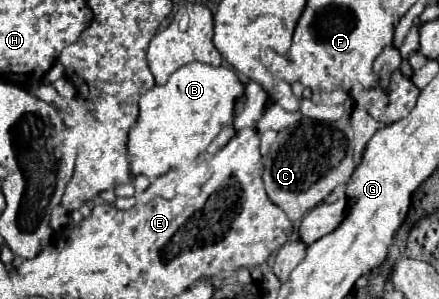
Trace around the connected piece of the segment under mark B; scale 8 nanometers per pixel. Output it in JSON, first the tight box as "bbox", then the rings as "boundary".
{"bbox":[126,61,242,181],"boundary":[[[192,61],[180,67],[178,71],[174,71],[166,85],[154,85],[138,99],[138,117],[136,123],[132,123],[132,127],[128,129],[126,155],[128,155],[130,175],[146,175],[152,181],[158,175],[166,173],[168,169],[178,167],[180,161],[202,155],[208,143],[218,135],[218,131],[232,123],[232,105],[240,93],[242,93],[242,83],[238,81],[234,69],[226,65],[212,67],[200,61]]]}

